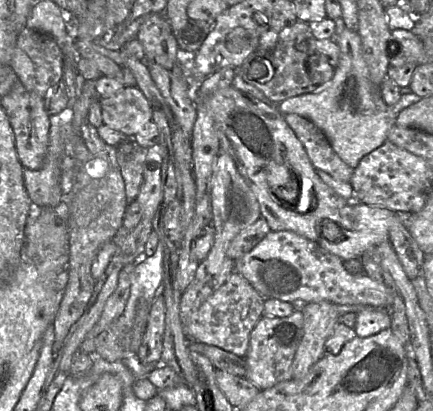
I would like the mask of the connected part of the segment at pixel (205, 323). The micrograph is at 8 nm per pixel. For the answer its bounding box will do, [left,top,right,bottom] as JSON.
[184,271,265,358]

